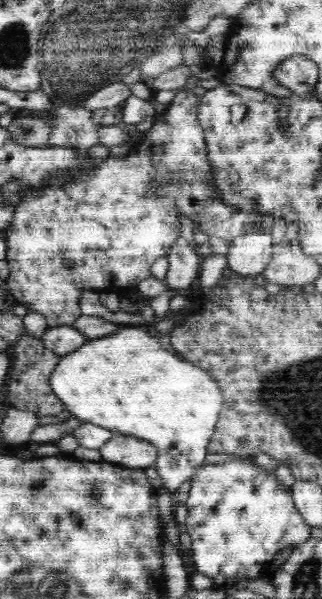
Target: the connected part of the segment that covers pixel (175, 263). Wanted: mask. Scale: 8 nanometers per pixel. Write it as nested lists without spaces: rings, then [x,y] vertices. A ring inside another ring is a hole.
[[[180,236],[174,241],[166,256],[169,263],[168,288],[175,290],[190,288],[194,279],[201,273],[202,255],[198,253],[197,248]]]

